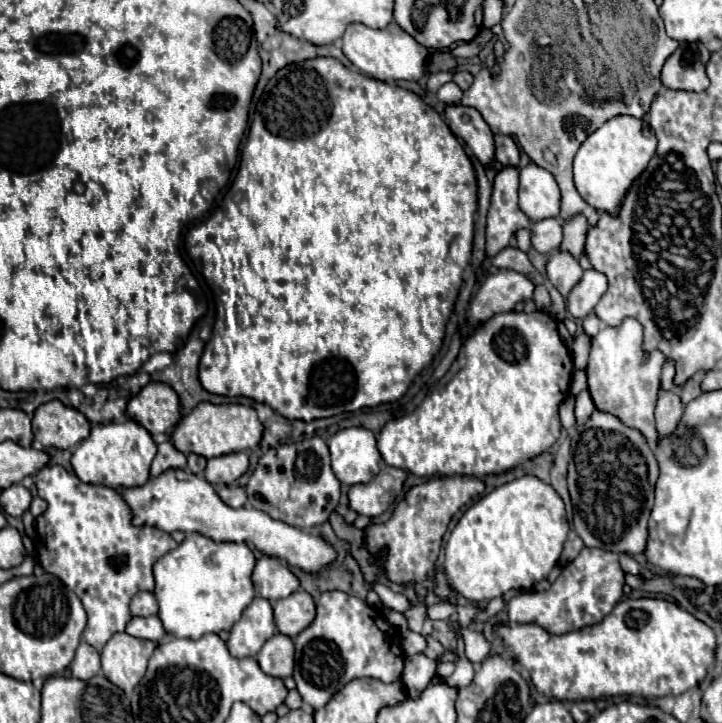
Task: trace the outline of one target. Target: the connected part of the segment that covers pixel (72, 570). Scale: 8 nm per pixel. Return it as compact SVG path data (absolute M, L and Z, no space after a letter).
M45 466L35 474L39 496L47 502L43 516L37 516L37 558L45 572L61 578L83 602L87 626L83 640L103 650L115 632L123 632L131 620L129 600L139 590L153 590L153 564L165 552L177 548L171 534L133 526L131 512L117 490L83 484L61 466Z

